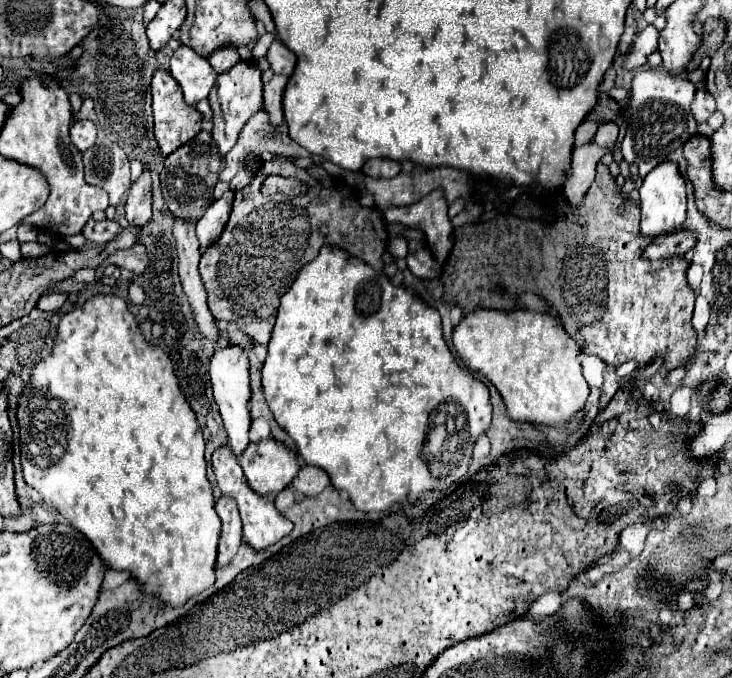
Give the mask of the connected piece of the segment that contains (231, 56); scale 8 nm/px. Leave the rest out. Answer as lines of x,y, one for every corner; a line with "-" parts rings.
220,47
216,51
212,51
212,55
208,55
208,63
214,67
216,73
224,73
230,67
234,67
240,61
236,47

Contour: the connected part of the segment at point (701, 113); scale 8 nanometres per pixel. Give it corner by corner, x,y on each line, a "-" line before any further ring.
698,89
692,101
692,113
696,117
696,121
706,121
712,113
716,111
716,103
712,99
712,95
708,95
706,89

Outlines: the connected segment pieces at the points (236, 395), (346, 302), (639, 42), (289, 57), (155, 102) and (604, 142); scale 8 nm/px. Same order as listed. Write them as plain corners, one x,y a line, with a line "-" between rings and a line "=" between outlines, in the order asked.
228,345
224,349
216,349
210,357
208,373
212,389
214,389
214,399
218,403
222,421
224,421
226,431
228,431
228,443
230,443
232,451
236,455
240,455
246,449
246,445
250,443
248,429
250,429
250,421
252,421
250,409
248,409
248,403
250,403
250,397
252,397
252,391
250,391
250,361
248,361
246,351
240,345
=
322,247
318,257
310,261
292,287
282,295
282,303
278,307
276,315
276,325
272,329
272,339
268,343
268,357
264,361
262,369
262,383
264,383
264,393
268,397
268,407
272,409
278,425
296,441
298,453
308,465
322,467
328,475
330,481
336,489
342,489
348,493
350,501
356,505
360,511
386,511
394,503
402,499
416,501
422,491
428,489
438,489
443,496
464,483
468,479
468,463
470,463
470,449
480,433
484,433
490,425
492,419
492,405
490,405
490,395
488,387
474,379
466,369
458,365
454,359
452,351
448,349
444,337
442,337
442,325
440,325
440,315
434,307
426,305
420,297
410,295
404,287
392,285
392,281
382,273
378,275
368,263
360,261
358,257
350,257
344,253
340,247
=
648,25
646,29
642,29
636,37
636,41
632,43
632,49
630,53
624,57
624,63
622,67
632,71
632,69
638,69
646,63
646,57
658,47
658,29
654,29
654,25
=
278,39
270,45
266,59
270,61
270,69
282,75
292,75
296,67
296,55
288,47
284,47
284,43
=
164,69
154,71
154,77
152,77
152,109
154,109
154,133
164,157
176,151
182,143
188,143
202,129
200,111
184,101
184,97
180,95
180,85
=
608,121
608,123
600,123
598,125
594,141
600,147
610,147
610,145
616,143
616,137
618,137
618,125
614,121

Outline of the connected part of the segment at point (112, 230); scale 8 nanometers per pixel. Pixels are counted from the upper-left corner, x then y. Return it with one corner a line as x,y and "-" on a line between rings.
90,219
84,229
82,229
82,235
86,237
86,241
92,241
96,245
102,245
102,243
108,243
110,239
114,239
116,235
120,233
120,225
116,221
94,221

